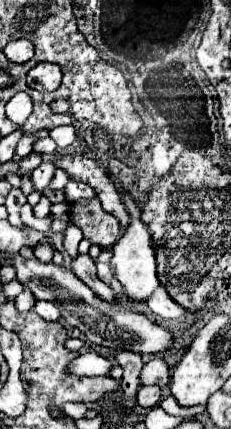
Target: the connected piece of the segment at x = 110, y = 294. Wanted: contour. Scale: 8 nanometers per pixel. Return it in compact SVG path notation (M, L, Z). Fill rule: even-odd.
M89 254L77 256L77 258L73 260L73 272L75 272L75 276L77 276L81 282L85 282L99 298L105 298L105 302L113 302L113 306L117 304L115 292L113 292L105 282L101 282L101 280L97 278L95 260L93 260Z

